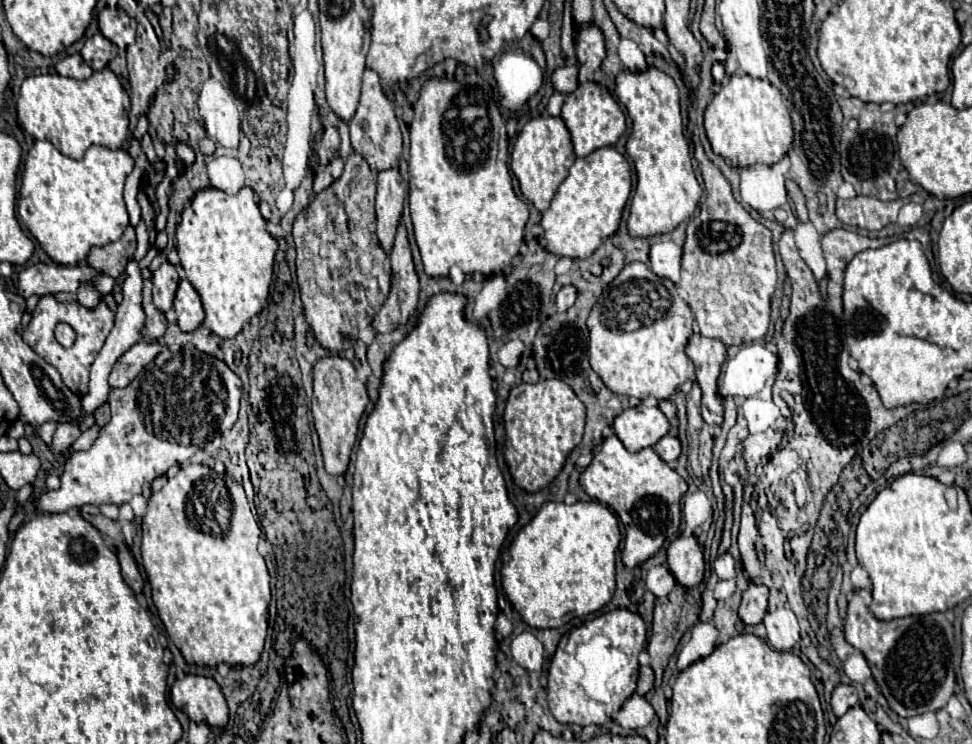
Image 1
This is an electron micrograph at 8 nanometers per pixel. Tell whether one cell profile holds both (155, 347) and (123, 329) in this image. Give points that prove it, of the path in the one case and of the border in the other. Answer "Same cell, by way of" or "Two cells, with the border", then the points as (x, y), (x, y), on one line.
Two cells, with the border (112, 388), (109, 385), (108, 378), (113, 365), (123, 353), (129, 351), (135, 343), (143, 340)

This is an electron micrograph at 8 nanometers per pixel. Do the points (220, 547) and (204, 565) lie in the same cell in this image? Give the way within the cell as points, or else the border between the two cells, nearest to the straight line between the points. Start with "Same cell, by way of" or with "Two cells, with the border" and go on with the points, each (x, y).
Same cell, by way of (202, 563)

